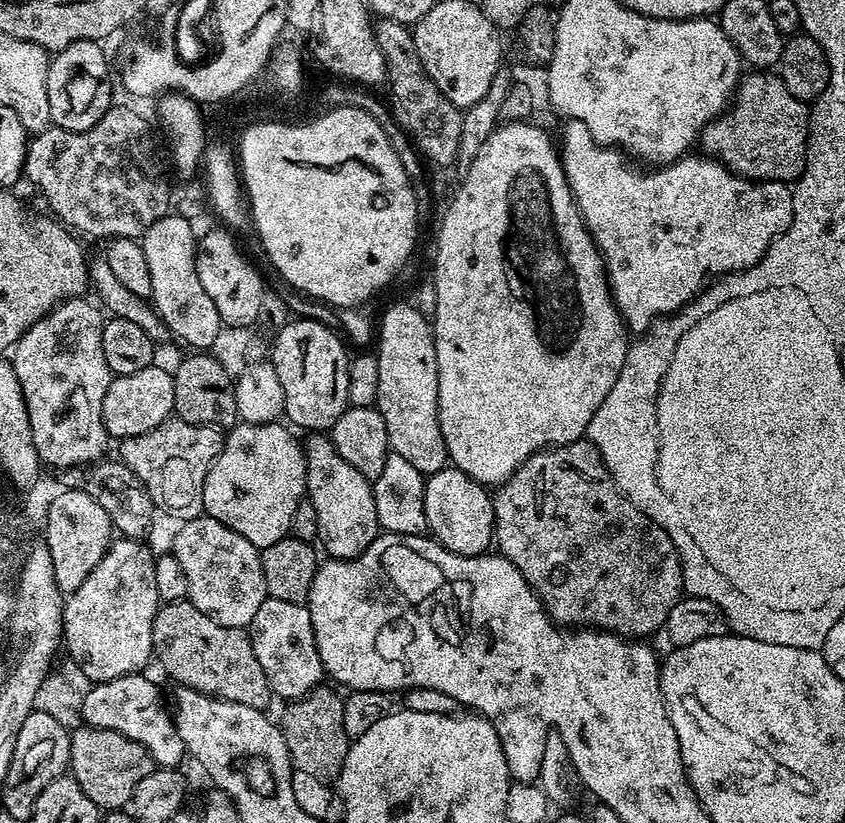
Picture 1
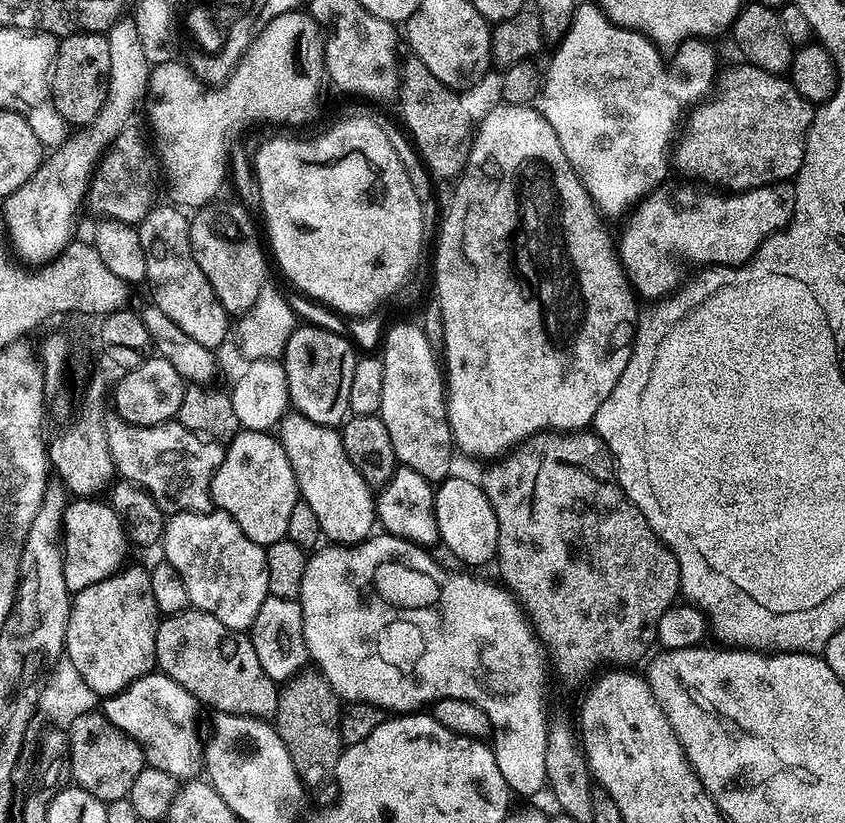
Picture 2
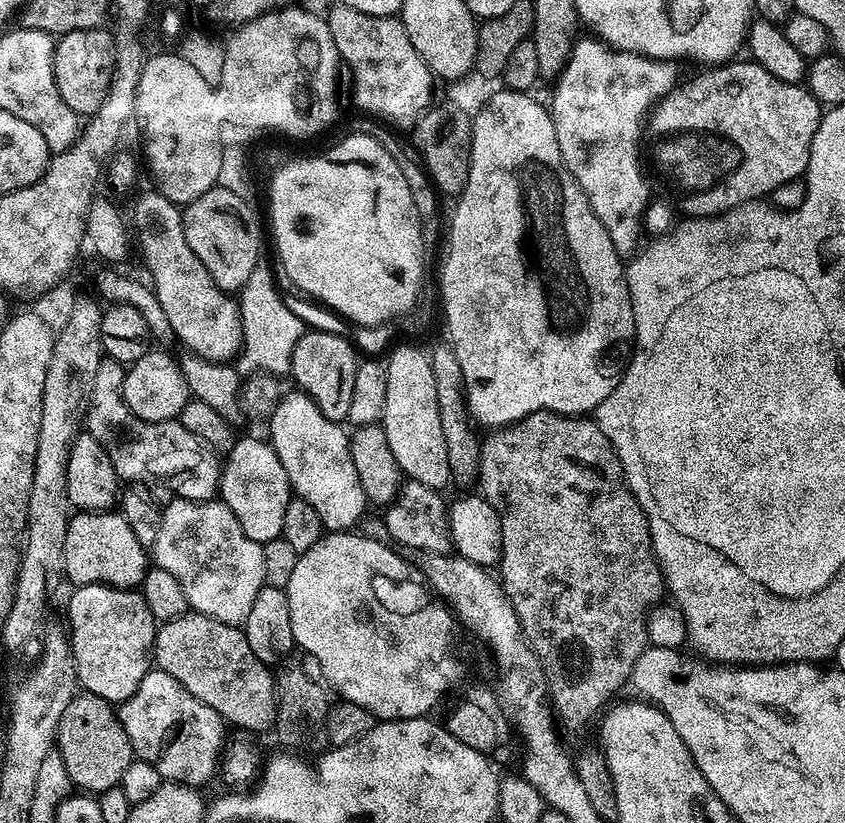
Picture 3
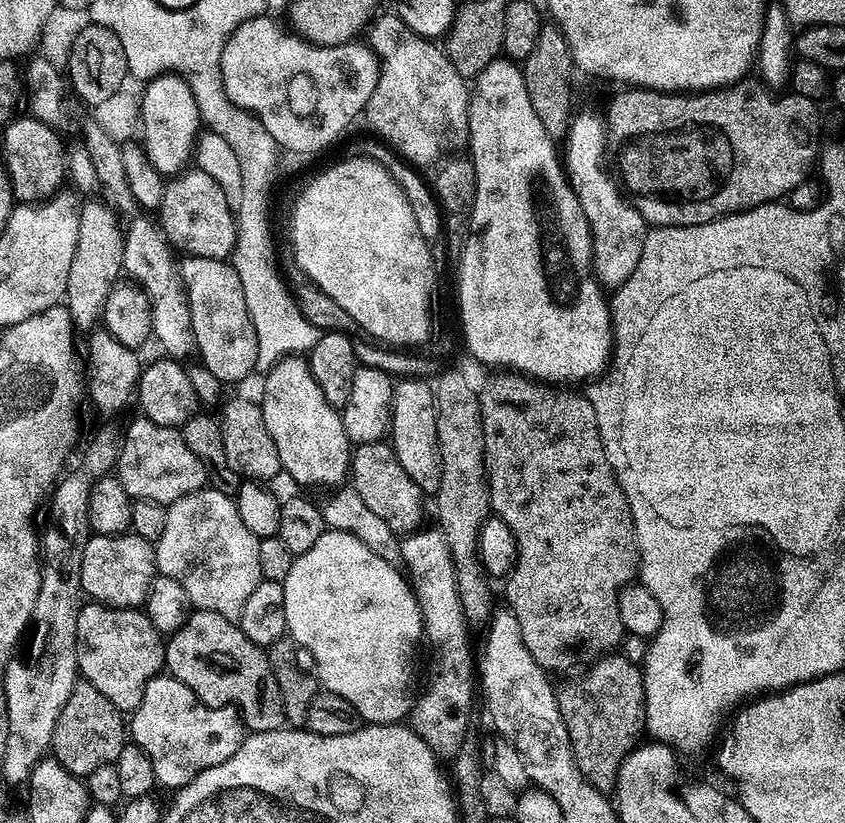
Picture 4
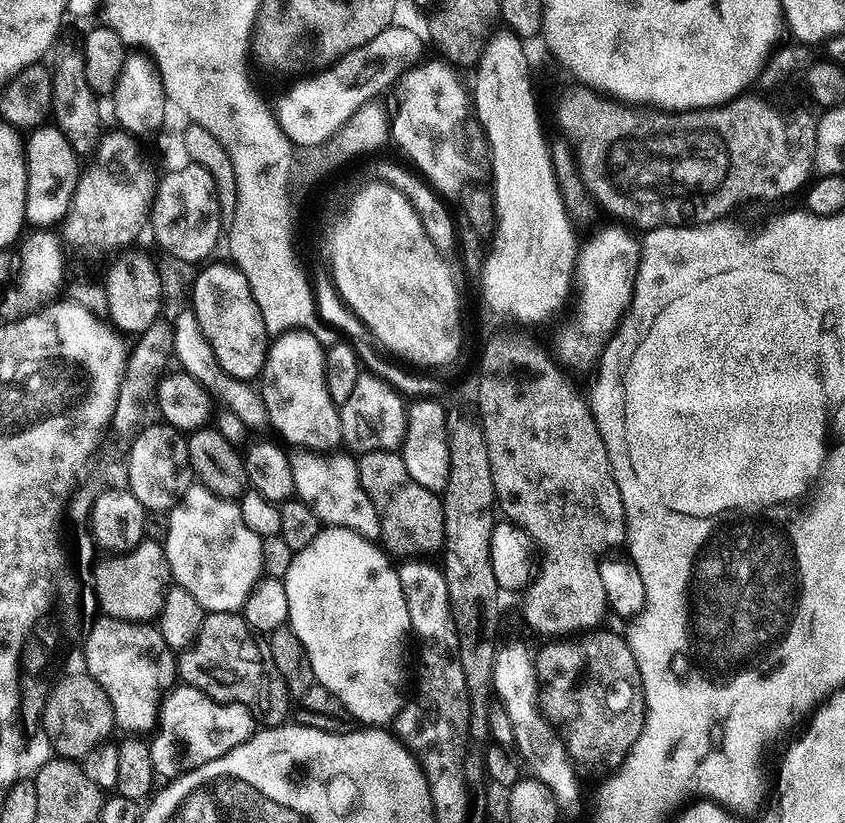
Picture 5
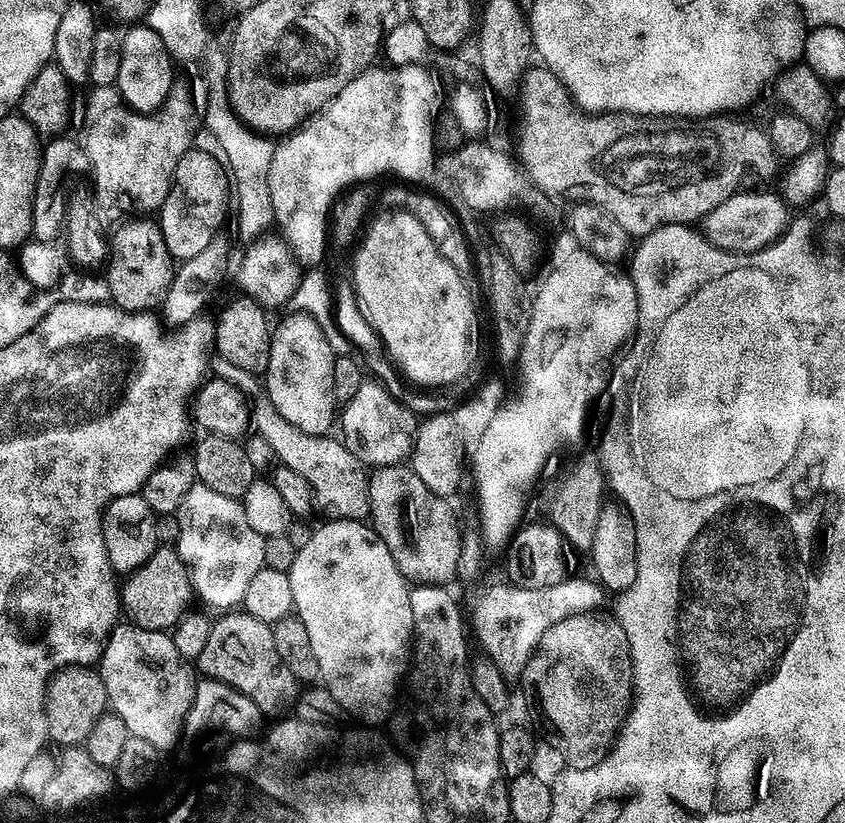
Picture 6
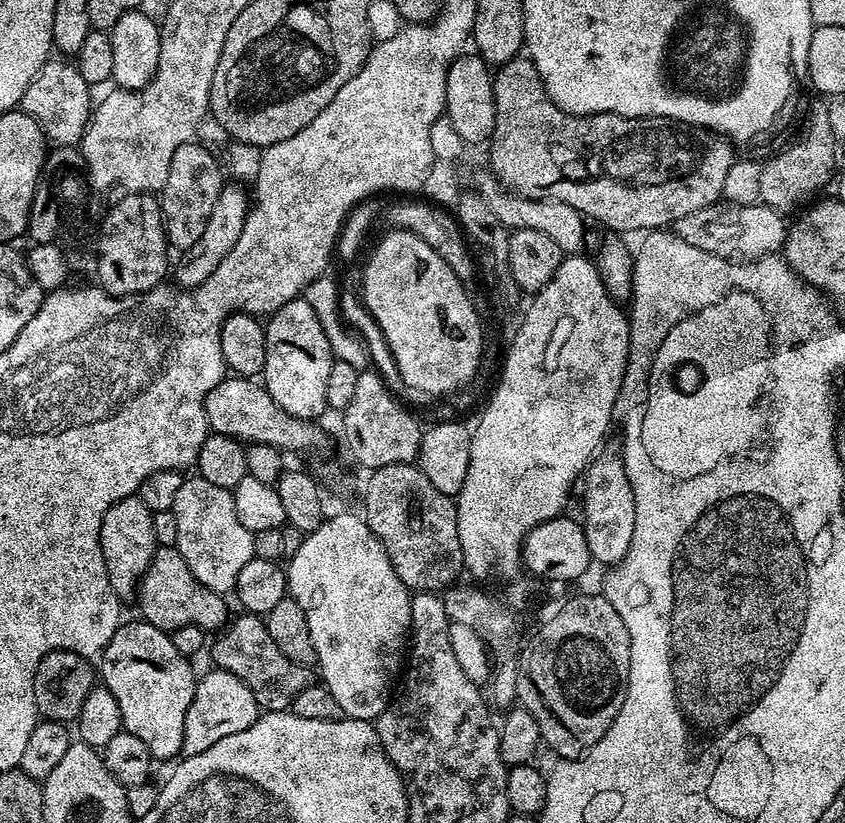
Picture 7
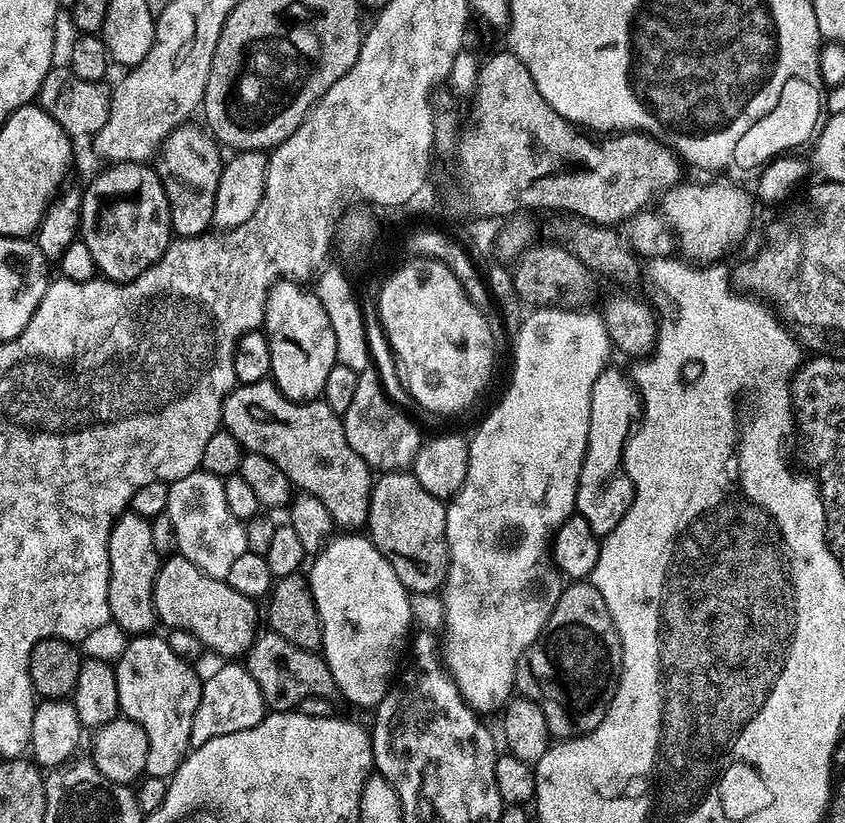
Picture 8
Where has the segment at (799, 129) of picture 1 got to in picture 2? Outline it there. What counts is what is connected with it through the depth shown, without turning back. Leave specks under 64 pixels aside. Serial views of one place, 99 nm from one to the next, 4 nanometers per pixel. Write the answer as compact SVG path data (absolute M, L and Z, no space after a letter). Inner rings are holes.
M740 62L737 68L728 68L723 72L724 69L715 77L710 95L687 113L674 144L675 163L677 160L694 179L713 184L716 187L713 189L728 194L791 181L800 173L804 161L804 147L812 125L814 105L801 98L798 90L794 90L791 79L753 64Z

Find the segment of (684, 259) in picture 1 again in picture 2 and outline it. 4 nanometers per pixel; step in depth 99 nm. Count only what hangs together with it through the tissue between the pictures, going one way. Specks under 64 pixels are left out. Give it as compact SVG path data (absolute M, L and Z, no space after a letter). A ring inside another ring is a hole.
M788 182L758 186L750 189L749 192L704 196L697 204L692 204L689 208L680 208L679 198L672 192L664 191L653 191L635 205L627 217L629 220L628 225L624 228L624 233L618 236L620 263L624 265L624 273L628 276L629 284L641 297L662 298L677 287L676 259L679 256L685 256L686 259L700 264L696 266L745 264L759 250L760 243L767 236L774 235L775 232L780 231L792 221L794 202L796 201L796 189Z

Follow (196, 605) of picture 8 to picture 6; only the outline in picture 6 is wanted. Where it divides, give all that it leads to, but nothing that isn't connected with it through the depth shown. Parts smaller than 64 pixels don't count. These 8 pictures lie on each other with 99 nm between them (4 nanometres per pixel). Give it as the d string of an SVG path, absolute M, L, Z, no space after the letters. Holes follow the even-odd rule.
M160 546L145 564L133 568L127 573L125 582L119 589L122 612L131 623L140 628L163 632L176 627L183 615L184 603L193 599L192 582L188 579L188 569L184 567L182 558L170 546Z

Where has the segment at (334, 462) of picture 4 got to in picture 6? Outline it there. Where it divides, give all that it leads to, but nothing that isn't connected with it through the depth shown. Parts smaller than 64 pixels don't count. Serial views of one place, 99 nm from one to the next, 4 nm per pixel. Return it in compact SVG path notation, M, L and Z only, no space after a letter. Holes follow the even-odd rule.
M295 311L280 325L271 329L272 341L270 342L270 362L267 372L263 373L262 383L264 391L268 393L270 402L274 402L274 410L290 422L290 426L298 426L306 434L327 436L333 430L338 420L338 405L334 398L334 362L337 355L332 352L330 344L323 336L318 322L313 316L304 312Z

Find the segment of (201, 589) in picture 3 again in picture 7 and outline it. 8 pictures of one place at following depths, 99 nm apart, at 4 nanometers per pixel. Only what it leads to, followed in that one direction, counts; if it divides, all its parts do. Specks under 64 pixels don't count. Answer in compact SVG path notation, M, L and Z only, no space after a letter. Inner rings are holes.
M199 474L191 478L185 478L182 482L182 490L178 490L178 498L174 498L172 507L174 522L176 523L175 548L180 551L186 566L198 578L200 582L210 590L221 594L228 594L233 591L238 582L238 574L242 574L242 566L250 562L256 555L254 550L255 535L242 522L238 522L238 510L234 510L234 498L229 489L222 486L214 486L214 482L206 482Z

